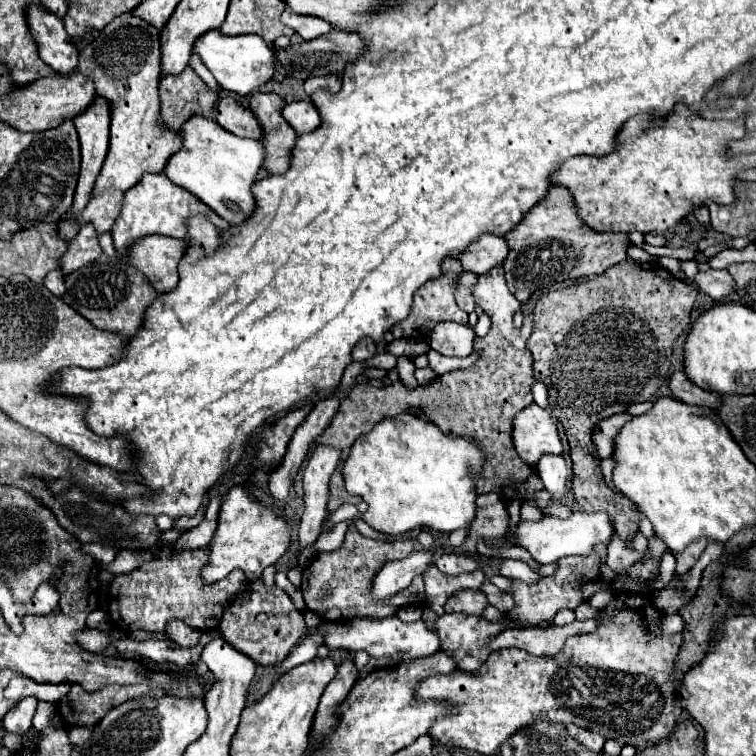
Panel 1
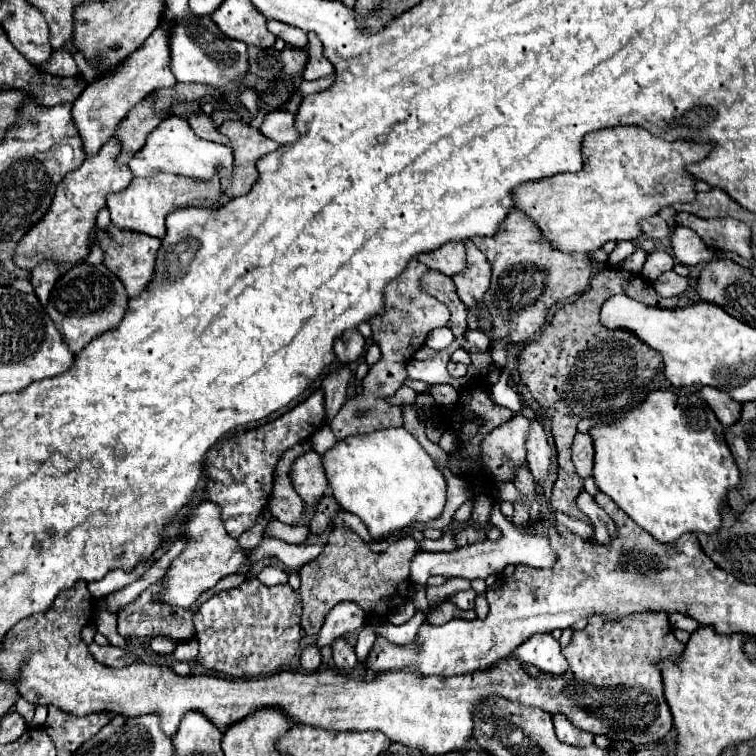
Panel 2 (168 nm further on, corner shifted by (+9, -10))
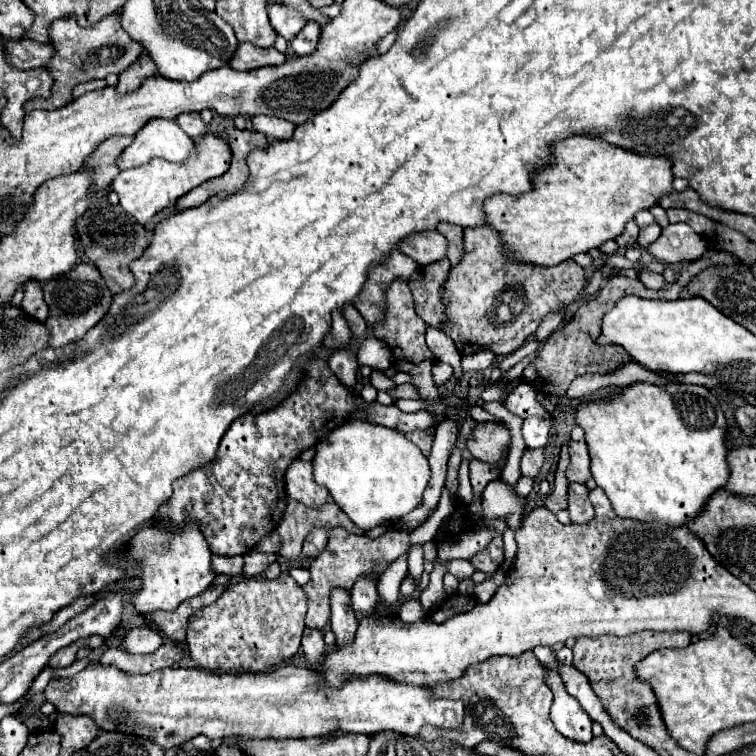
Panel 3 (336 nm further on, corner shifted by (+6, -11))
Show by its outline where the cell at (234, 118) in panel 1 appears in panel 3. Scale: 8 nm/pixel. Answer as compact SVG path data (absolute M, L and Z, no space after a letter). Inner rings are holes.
M190 112L190 114L184 114L184 116L178 116L176 122L180 124L180 128L194 140L202 138L204 134L208 134L208 124L202 122L200 114L198 112Z

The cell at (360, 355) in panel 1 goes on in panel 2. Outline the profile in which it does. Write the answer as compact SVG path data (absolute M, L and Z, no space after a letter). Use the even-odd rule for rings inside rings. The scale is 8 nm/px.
M345 331L345 335L341 335L341 339L337 339L337 343L333 345L333 351L337 359L347 365L351 361L357 361L365 351L365 339L359 331Z

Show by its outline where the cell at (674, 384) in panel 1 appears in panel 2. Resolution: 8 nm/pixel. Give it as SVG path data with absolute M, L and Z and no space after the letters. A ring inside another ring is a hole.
M703 387L697 391L713 409L713 413L717 415L717 419L729 427L737 421L737 417L741 417L741 403L737 403L735 399L731 399L729 395L725 395L725 391L717 391L713 387Z

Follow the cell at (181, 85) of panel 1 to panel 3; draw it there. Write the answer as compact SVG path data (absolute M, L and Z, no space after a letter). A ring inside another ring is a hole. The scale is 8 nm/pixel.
M110 136L88 158L88 164L84 164L84 166L96 168L96 184L100 184L100 188L110 186L110 182L118 176L120 170L118 170L116 158L124 152L124 148L128 148L132 144L132 140L134 140L134 136Z

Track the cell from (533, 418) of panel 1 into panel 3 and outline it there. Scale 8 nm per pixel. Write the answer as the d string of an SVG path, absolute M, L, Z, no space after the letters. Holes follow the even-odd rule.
M486 422L486 424L478 424L472 430L466 448L474 458L492 466L500 466L506 450L510 448L510 442L512 442L512 434L506 424Z

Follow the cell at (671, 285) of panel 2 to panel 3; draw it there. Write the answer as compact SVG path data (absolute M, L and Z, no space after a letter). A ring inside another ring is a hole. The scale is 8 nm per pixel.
M648 270L640 272L640 282L642 282L646 288L650 288L650 290L662 290L662 288L666 286L666 280L664 280L662 274L648 272Z

